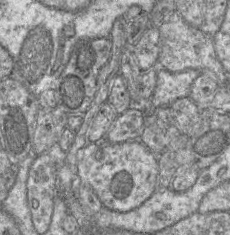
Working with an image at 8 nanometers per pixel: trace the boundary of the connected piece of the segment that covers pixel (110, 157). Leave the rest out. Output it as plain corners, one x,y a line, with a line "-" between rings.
139,139
120,143
100,140
88,143
83,148
76,167
76,178
77,182
93,189
103,207
128,212
140,206
155,192
158,171
158,156

